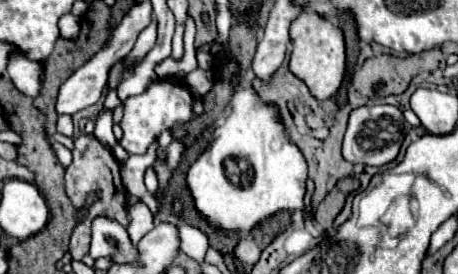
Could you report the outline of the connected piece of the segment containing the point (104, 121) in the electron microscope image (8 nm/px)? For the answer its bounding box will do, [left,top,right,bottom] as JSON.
[94,112,116,148]

